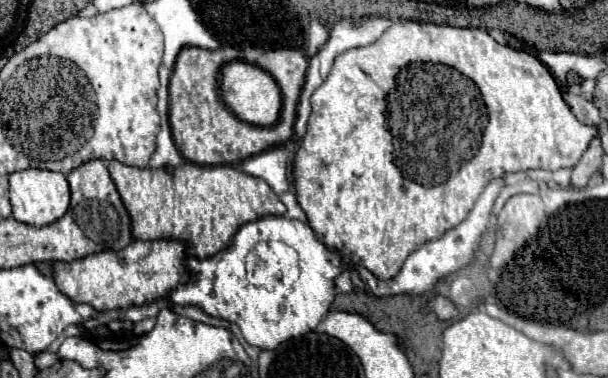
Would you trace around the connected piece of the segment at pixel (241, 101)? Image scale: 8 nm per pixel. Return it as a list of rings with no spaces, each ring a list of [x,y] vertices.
[[[231,60],[221,68],[221,98],[231,108],[231,112],[249,124],[265,124],[271,126],[281,112],[281,92],[275,80],[259,66],[245,64],[239,60]]]

